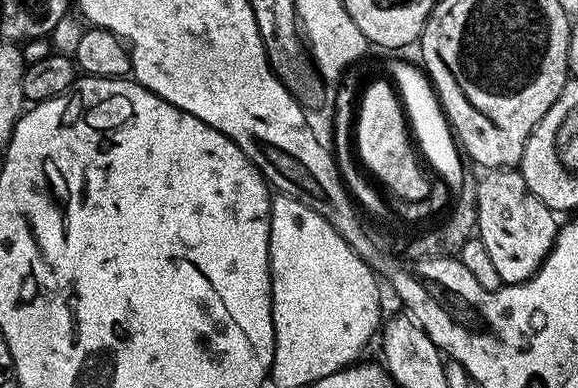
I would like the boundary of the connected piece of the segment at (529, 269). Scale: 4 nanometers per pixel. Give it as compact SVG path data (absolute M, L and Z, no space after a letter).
M491 169L478 176L476 185L477 204L477 238L485 245L489 252L493 266L497 268L499 283L524 283L529 277L537 273L537 269L545 261L555 243L555 236L559 233L560 224L555 223L556 212L546 207L539 198L525 185L525 177L517 169Z

